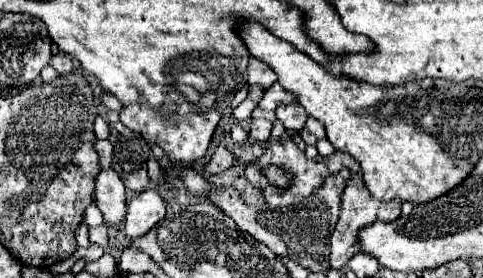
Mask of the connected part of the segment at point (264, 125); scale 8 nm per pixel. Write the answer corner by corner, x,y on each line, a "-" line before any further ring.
257,118
251,122
251,132
249,136
257,142
267,142
269,140
269,134
271,134
271,122
265,120
265,118

